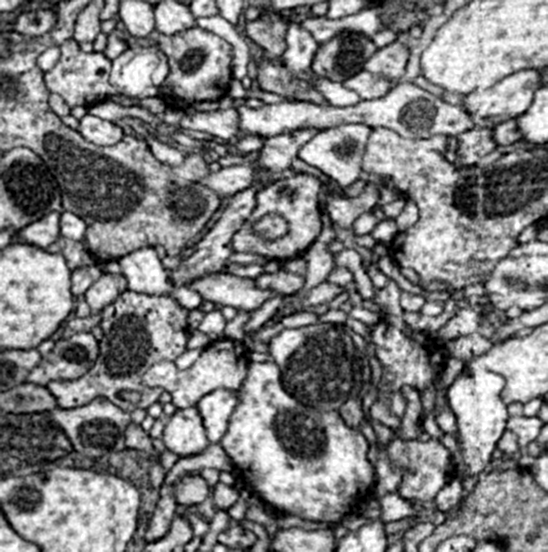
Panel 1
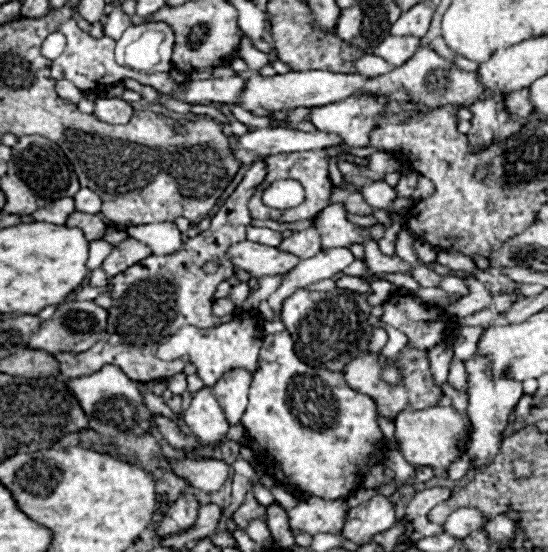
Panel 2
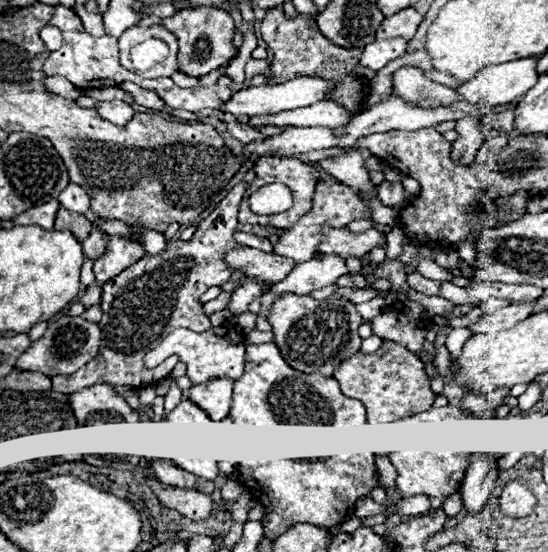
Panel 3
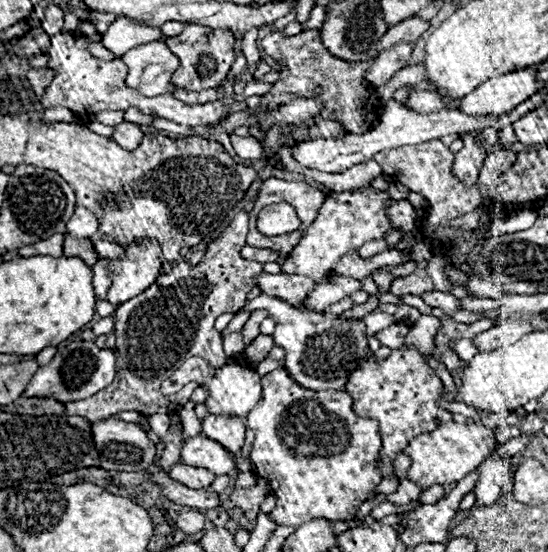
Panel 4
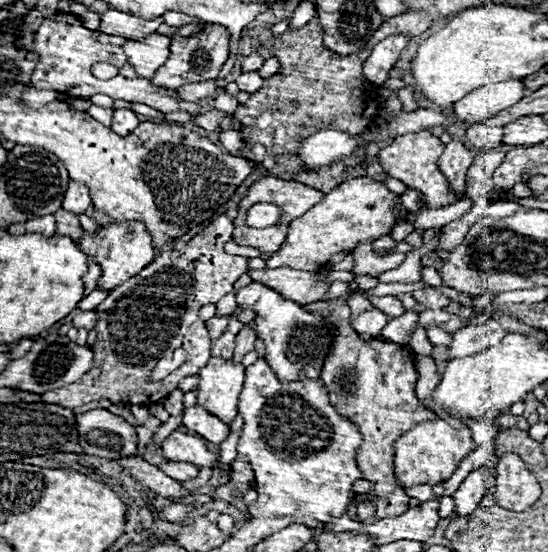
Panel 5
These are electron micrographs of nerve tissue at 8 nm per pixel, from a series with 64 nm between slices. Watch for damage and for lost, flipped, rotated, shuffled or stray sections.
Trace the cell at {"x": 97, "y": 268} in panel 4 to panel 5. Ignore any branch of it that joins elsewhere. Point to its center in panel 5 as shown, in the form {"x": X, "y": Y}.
{"x": 95, "y": 272}

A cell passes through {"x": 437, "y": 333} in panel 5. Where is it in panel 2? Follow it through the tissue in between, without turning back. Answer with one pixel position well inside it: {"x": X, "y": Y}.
{"x": 466, "y": 339}

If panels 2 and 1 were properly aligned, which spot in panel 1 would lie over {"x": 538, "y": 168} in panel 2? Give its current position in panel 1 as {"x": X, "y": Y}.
{"x": 518, "y": 193}

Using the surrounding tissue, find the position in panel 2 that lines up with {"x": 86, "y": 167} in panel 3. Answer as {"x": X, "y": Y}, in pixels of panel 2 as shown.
{"x": 95, "y": 168}

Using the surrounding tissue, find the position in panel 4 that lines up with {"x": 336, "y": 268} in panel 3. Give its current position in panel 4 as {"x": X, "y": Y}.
{"x": 348, "y": 285}

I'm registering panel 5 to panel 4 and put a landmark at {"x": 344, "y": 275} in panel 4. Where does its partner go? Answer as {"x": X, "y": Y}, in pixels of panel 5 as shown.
{"x": 335, "y": 266}

